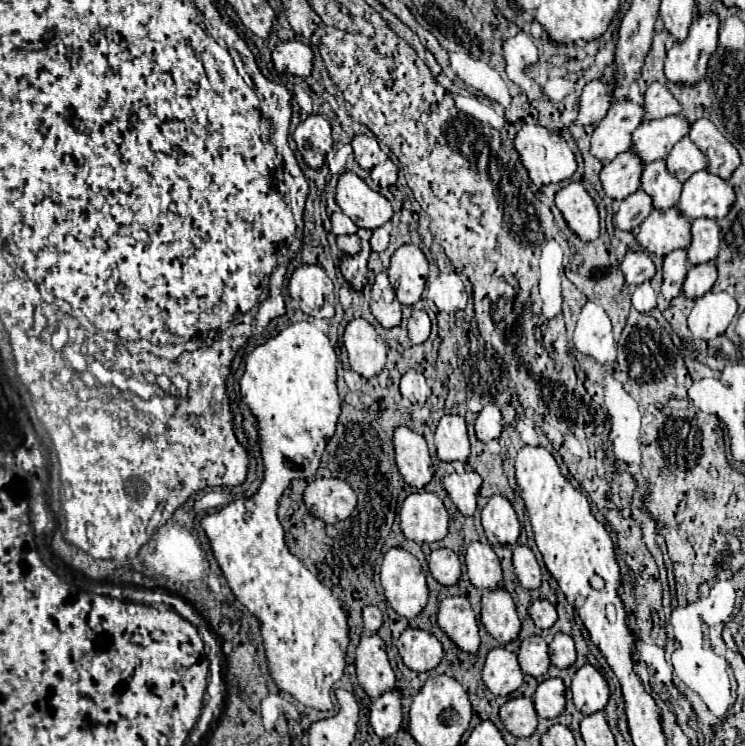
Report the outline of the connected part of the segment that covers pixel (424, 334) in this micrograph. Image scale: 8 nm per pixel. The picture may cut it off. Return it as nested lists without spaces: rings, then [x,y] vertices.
[[[414,309],[408,319],[408,337],[412,343],[424,343],[430,335],[430,317],[424,309]]]

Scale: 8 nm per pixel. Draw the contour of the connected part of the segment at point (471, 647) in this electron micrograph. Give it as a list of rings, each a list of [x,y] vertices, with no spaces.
[[[446,597],[440,603],[438,625],[466,653],[476,653],[480,645],[478,621],[466,597]]]

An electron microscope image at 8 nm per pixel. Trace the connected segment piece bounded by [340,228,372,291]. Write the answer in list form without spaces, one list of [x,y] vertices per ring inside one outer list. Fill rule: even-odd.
[[[360,228],[357,235],[361,238],[362,249],[358,255],[344,255],[340,263],[340,271],[344,279],[356,289],[362,291],[362,287],[368,283],[367,262],[371,253],[370,238],[371,230]]]

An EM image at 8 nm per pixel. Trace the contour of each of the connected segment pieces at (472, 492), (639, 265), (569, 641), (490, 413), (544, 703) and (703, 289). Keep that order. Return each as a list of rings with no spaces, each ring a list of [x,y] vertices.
[[[454,471],[444,477],[444,489],[448,491],[448,497],[462,515],[474,515],[480,485],[482,477],[476,471],[464,471],[464,473]]]
[[[628,251],[624,261],[620,263],[620,267],[624,271],[626,281],[634,283],[634,285],[650,281],[656,273],[656,265],[646,251]]]
[[[556,633],[554,641],[548,647],[548,651],[550,651],[552,665],[556,665],[560,669],[566,669],[576,661],[574,639],[570,635],[566,635],[566,633]]]
[[[486,405],[476,419],[476,437],[482,443],[488,443],[502,433],[502,415],[496,405]]]
[[[562,679],[542,681],[534,693],[534,705],[536,705],[538,717],[546,717],[546,719],[558,717],[566,705],[564,691],[566,691],[566,687],[564,687]]]
[[[712,261],[698,263],[698,265],[690,267],[682,291],[684,291],[686,297],[698,299],[698,297],[702,297],[704,293],[708,293],[712,289],[716,279],[718,279],[718,271],[716,271],[716,265]]]

